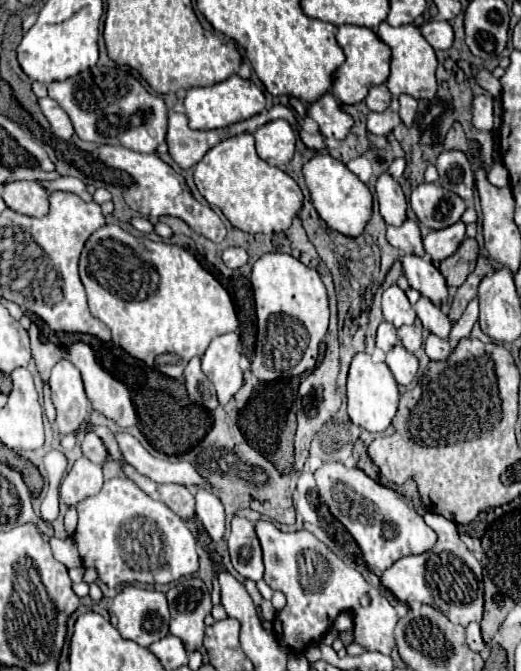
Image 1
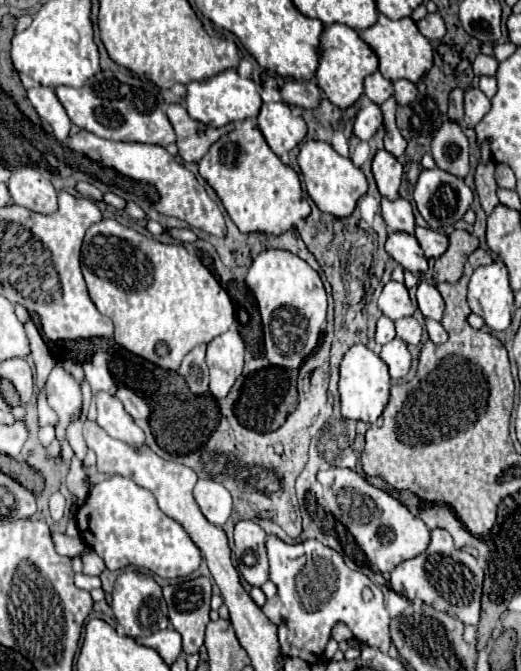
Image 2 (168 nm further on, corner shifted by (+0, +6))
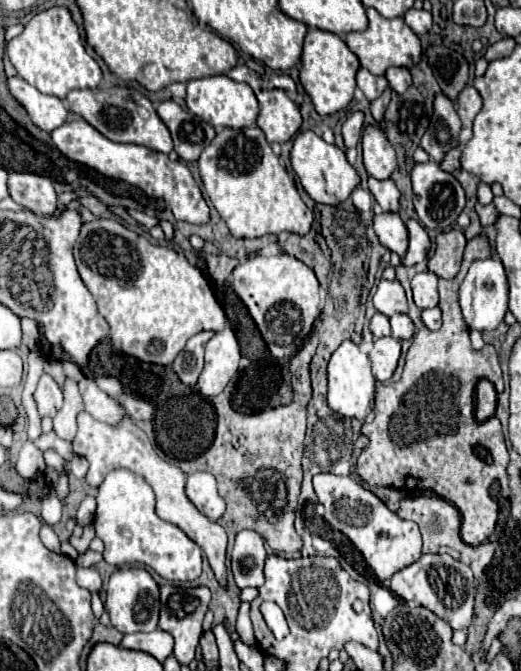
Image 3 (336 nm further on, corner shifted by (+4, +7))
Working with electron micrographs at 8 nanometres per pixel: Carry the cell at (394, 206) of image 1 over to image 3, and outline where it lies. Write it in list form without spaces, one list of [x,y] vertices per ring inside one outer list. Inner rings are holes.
[[[378,123],[364,127],[362,151],[368,175],[376,179],[388,179],[390,173],[396,169],[396,153]]]

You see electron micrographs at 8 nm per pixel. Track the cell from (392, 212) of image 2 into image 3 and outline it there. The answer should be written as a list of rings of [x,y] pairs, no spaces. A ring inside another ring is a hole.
[[[370,177],[368,179],[368,189],[376,197],[382,211],[398,211],[400,191],[396,189],[392,179],[374,179],[374,177]]]

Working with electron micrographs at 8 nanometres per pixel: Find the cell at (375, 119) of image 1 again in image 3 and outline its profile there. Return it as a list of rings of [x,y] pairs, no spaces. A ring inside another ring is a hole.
[[[352,113],[346,119],[346,123],[342,125],[342,137],[344,137],[346,149],[352,149],[358,145],[360,137],[362,137],[362,127],[364,127],[364,115],[362,113]]]

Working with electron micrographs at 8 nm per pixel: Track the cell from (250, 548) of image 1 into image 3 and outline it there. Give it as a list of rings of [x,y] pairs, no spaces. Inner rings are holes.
[[[240,531],[232,549],[232,573],[238,589],[260,587],[264,583],[264,561],[266,561],[264,539],[256,531]]]

